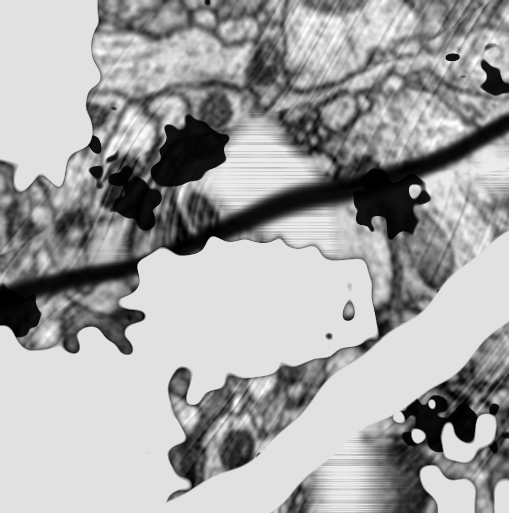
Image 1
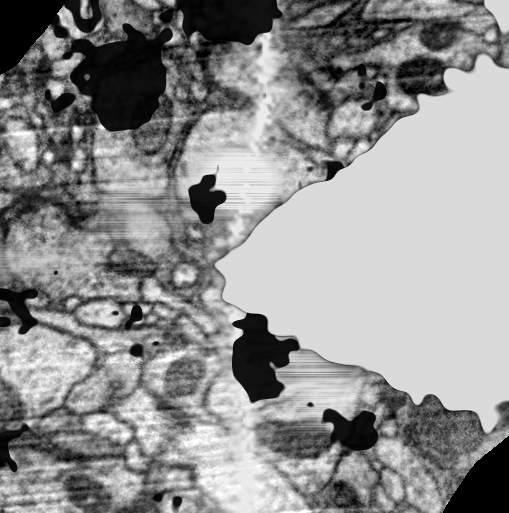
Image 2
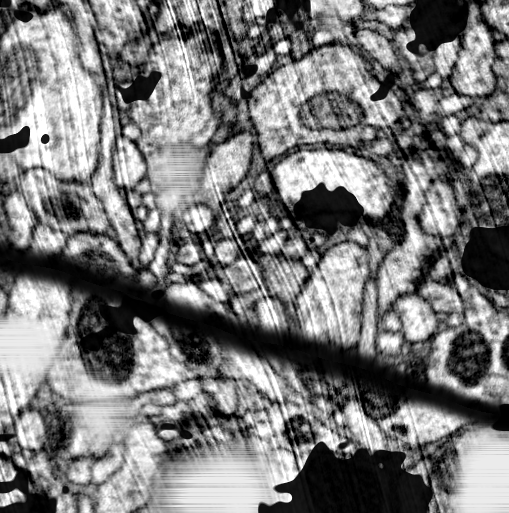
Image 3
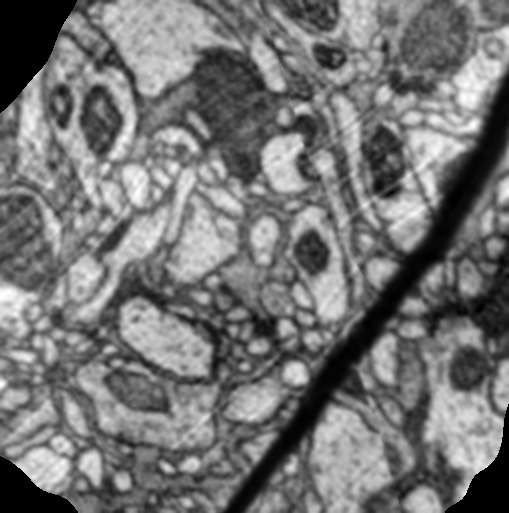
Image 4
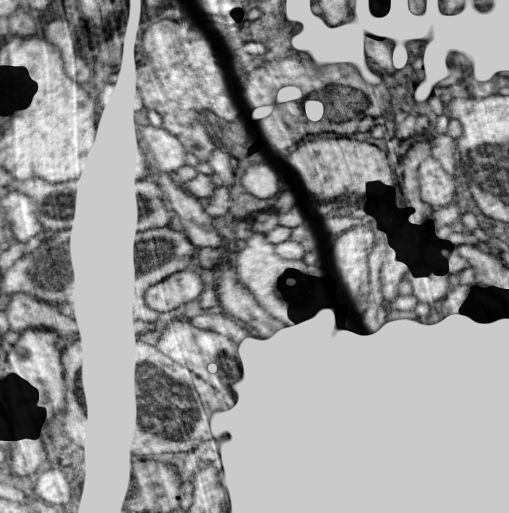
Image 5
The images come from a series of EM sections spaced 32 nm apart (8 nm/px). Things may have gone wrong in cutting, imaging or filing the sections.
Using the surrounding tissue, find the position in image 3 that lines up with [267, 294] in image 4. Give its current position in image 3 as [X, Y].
[253, 275]

